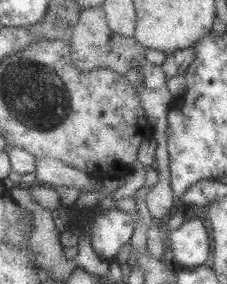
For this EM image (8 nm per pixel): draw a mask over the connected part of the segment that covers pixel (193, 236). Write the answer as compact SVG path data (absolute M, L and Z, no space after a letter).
M193 218L169 232L168 255L177 265L192 268L204 265L211 252L211 232L206 220Z

